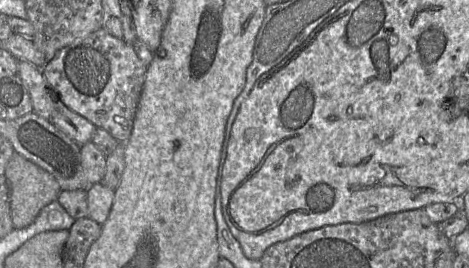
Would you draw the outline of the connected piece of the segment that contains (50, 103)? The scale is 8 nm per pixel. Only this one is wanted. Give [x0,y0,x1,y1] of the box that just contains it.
[17,60,97,145]

